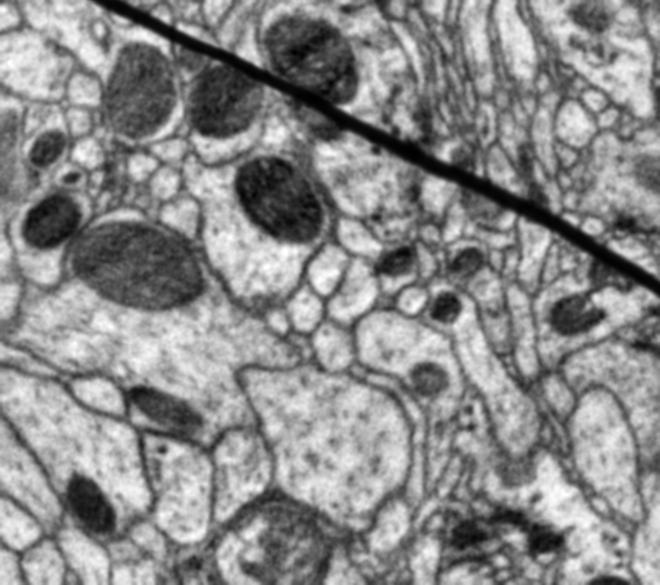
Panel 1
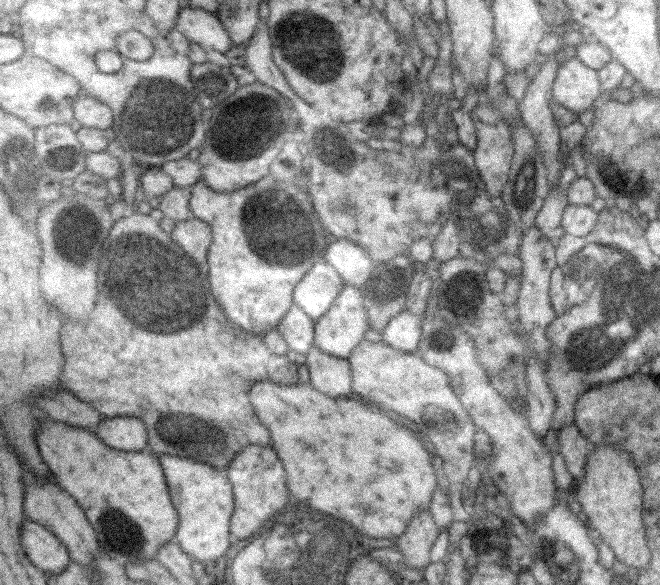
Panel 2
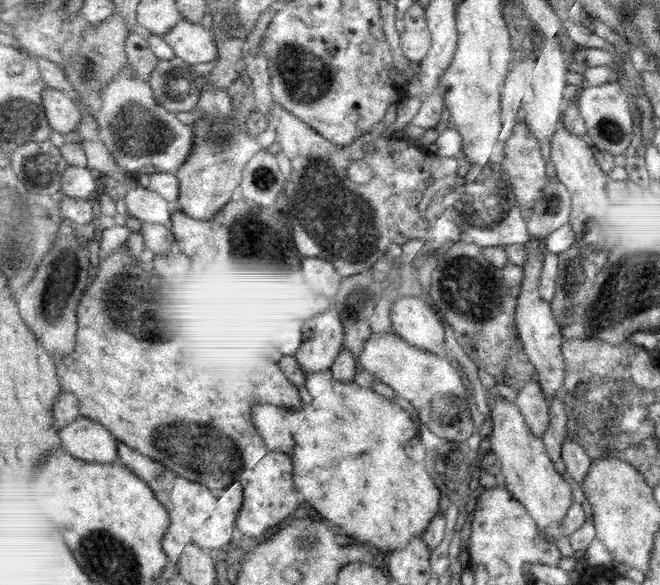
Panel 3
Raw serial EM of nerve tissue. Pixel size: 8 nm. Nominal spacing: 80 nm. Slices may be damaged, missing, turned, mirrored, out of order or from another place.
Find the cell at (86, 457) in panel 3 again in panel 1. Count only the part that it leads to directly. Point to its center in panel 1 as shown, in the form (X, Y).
(102, 394)

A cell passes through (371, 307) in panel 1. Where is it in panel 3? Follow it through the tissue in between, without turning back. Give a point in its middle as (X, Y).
(324, 335)

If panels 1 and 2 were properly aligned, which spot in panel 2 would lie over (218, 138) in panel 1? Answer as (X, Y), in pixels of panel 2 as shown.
(233, 162)

